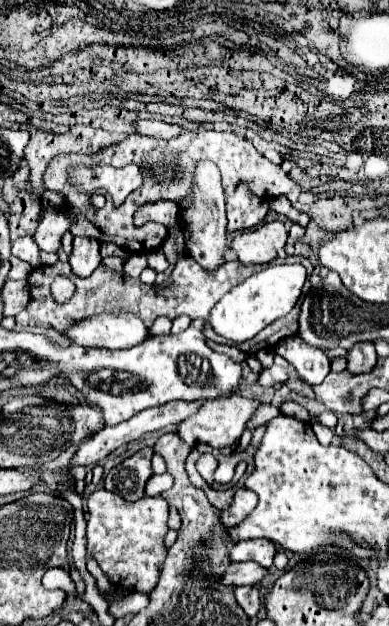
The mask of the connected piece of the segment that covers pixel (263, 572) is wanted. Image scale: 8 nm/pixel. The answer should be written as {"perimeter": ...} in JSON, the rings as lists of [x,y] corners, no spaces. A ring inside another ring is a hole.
{"perimeter":[[[244,561],[244,563],[232,563],[224,577],[224,585],[258,585],[268,575],[266,567],[260,567],[260,563]]]}

